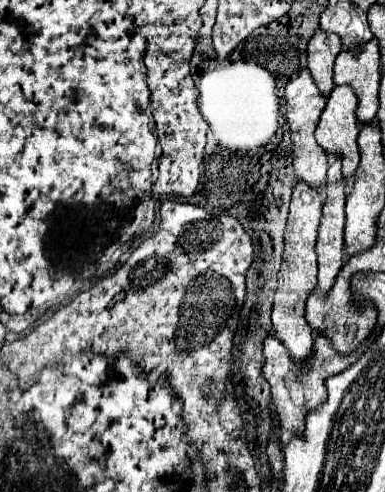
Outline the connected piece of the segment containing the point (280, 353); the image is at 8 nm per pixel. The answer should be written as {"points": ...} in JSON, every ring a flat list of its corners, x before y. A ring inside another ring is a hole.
{"points":[[318,333,314,337,314,353,312,359,306,359,306,365,298,365,298,361,292,361,286,353,284,353,284,345,280,341,276,341,276,335,268,335,264,339,264,367,262,373,266,377,266,381,272,387,272,397,274,397,274,405,280,417,280,425,284,431,292,431,292,433,300,433,302,425,304,425,304,415,306,411,314,409,316,405,320,405,326,399,326,387,324,381,340,371,344,371,348,365,354,363,354,359,358,359,358,351,364,349,356,349,352,353,336,353,336,349,332,347,332,341,328,339,326,333]]}

